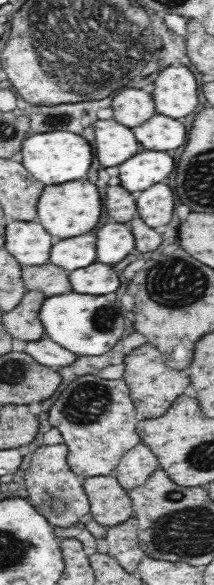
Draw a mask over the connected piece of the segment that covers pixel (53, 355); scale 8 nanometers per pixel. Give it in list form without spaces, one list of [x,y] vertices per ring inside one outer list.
[[[43,337],[37,341],[25,341],[17,344],[19,350],[31,355],[33,361],[41,366],[57,369],[59,367],[67,367],[69,363],[73,363],[78,355],[67,351],[67,349],[59,346],[59,344],[51,341],[47,337]]]

